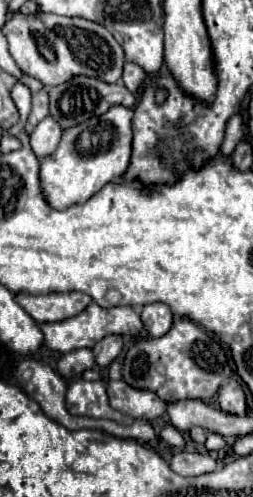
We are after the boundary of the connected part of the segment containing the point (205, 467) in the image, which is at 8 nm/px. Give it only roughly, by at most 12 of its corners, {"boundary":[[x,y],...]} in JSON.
{"boundary":[[175,450],[171,470],[183,476],[217,470],[209,454]]}

